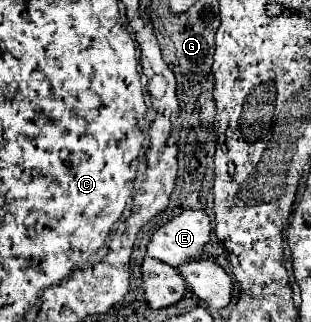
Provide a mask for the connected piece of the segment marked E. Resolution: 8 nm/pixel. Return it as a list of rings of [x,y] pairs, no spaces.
[[[186,209],[152,235],[148,255],[172,267],[180,267],[206,253],[210,233],[210,217],[204,211]]]

